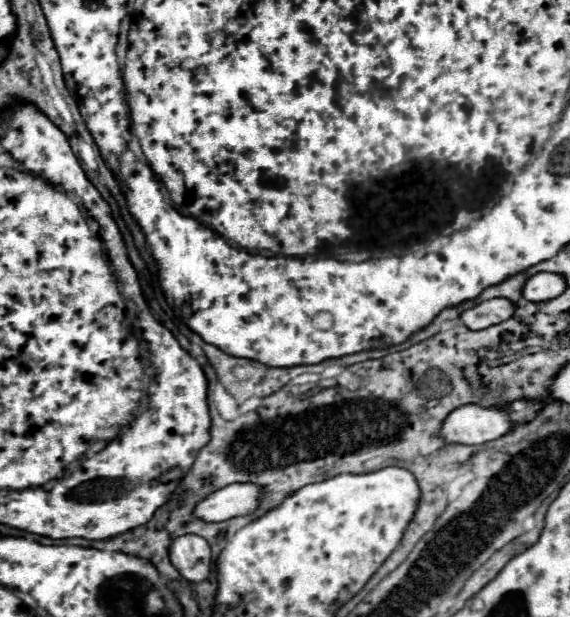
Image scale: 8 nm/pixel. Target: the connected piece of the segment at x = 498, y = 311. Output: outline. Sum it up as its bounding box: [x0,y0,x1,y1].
[460,299,514,331]

